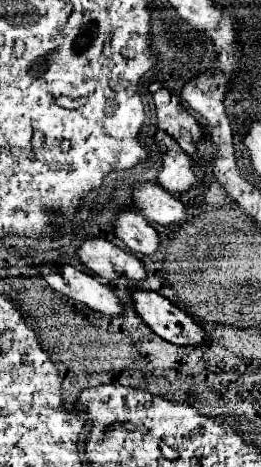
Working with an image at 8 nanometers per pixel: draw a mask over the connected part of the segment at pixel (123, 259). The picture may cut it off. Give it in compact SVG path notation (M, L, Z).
M87 238L75 250L75 254L83 266L87 266L97 276L103 276L107 280L113 280L121 274L125 274L133 280L145 278L143 264L135 256L123 252L121 248L113 246L105 238Z

